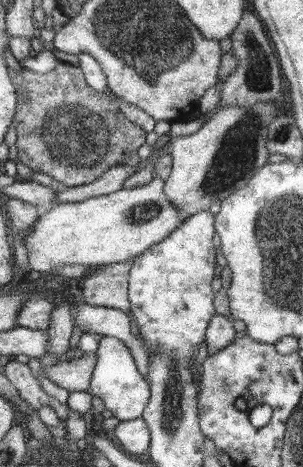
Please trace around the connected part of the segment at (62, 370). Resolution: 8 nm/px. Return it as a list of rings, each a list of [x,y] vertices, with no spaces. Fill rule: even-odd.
[[[86,353],[69,362],[43,363],[45,375],[70,392],[90,392],[91,380],[98,362],[97,353]]]

